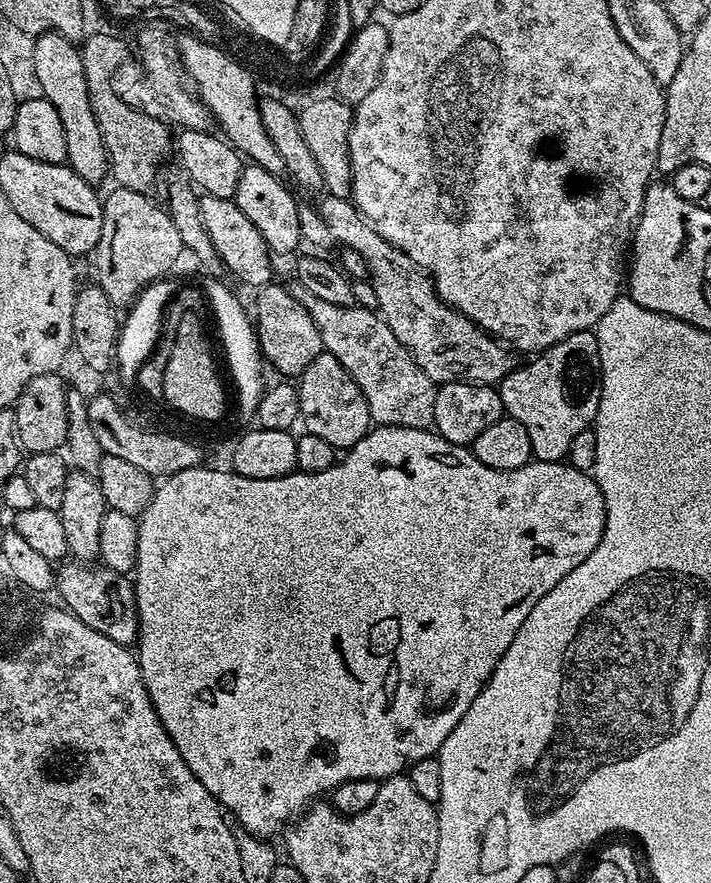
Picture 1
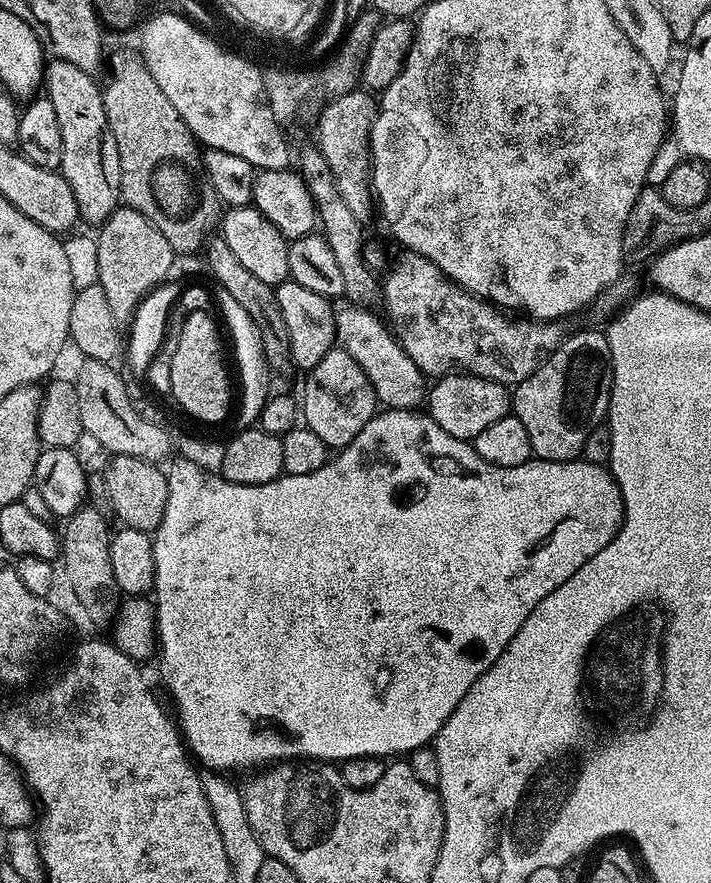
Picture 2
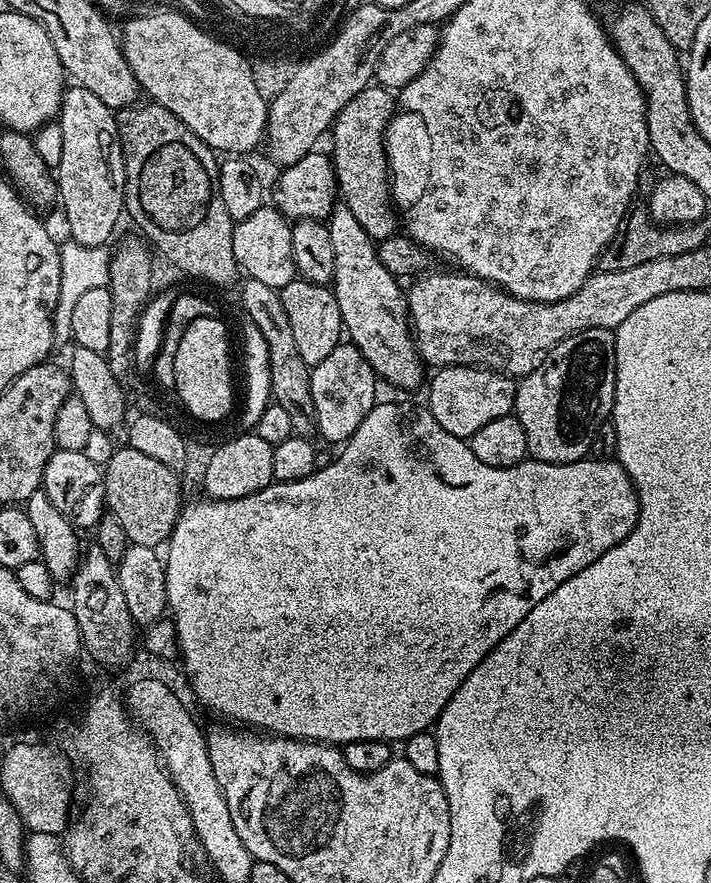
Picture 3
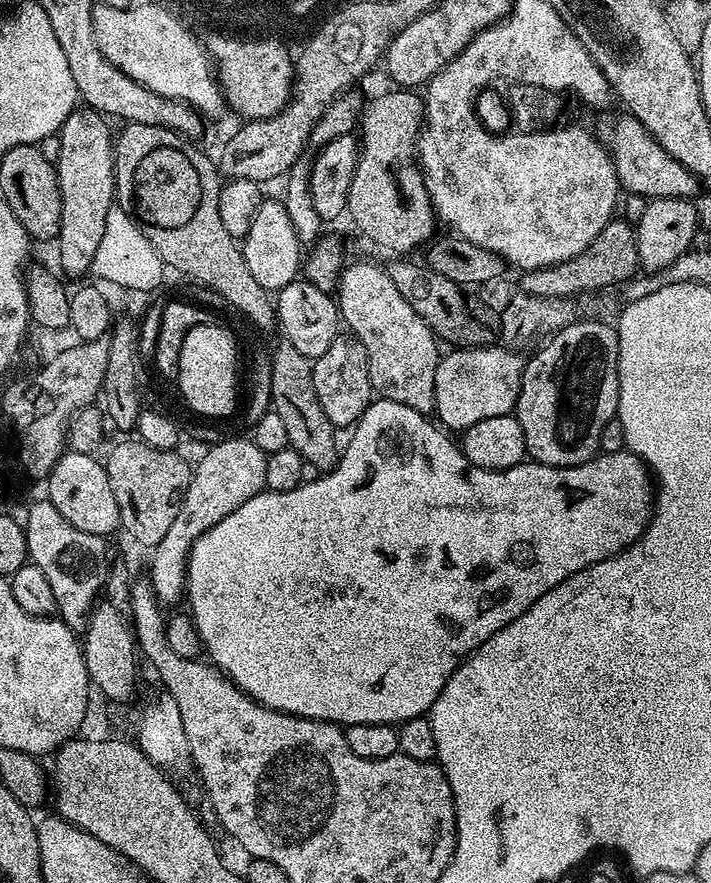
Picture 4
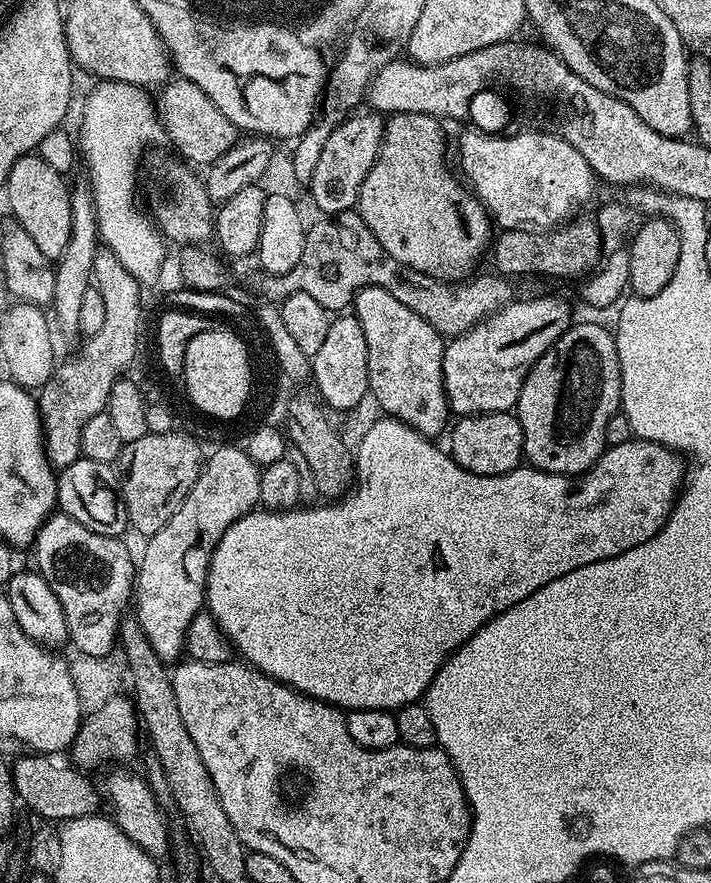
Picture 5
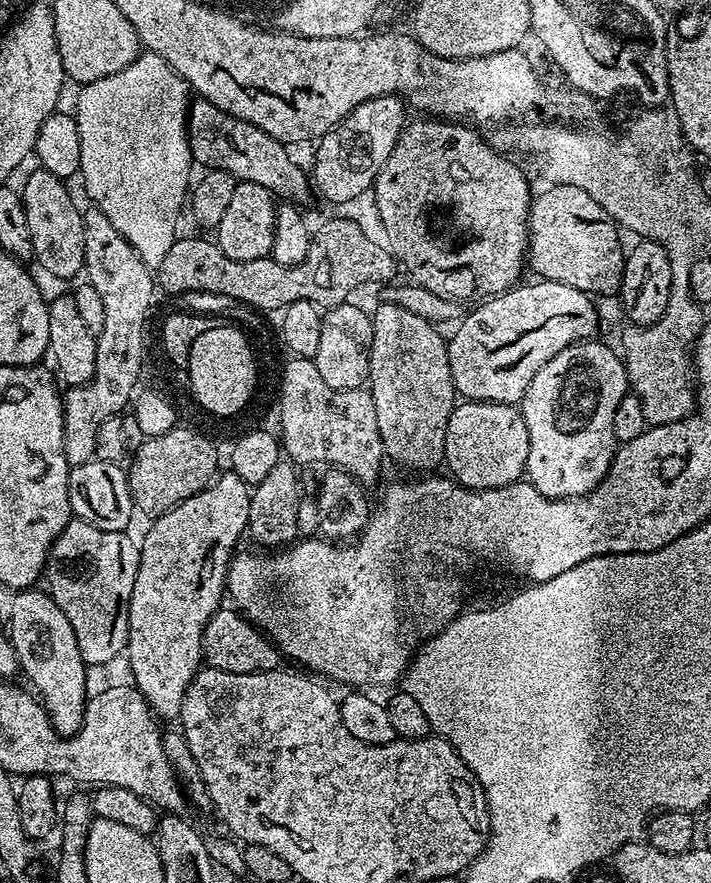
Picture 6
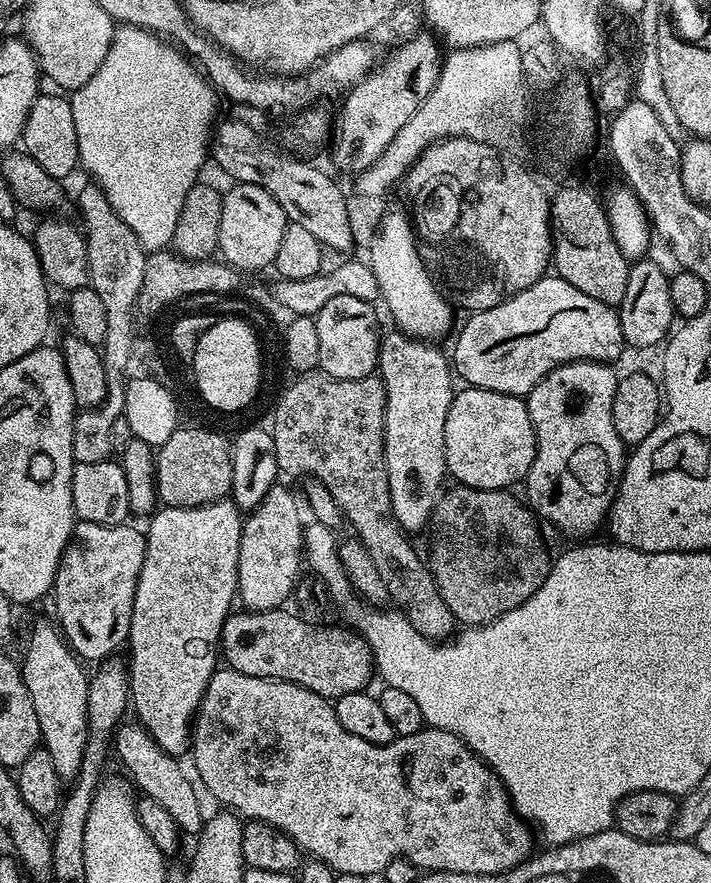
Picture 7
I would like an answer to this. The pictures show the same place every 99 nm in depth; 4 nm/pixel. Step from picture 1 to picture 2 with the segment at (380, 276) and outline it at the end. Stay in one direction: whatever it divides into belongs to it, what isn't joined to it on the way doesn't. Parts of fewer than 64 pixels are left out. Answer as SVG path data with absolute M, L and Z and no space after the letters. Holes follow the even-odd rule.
M405 251L403 255L397 260L395 257L394 263L383 277L382 304L384 300L384 308L388 311L386 320L396 339L425 377L439 378L455 370L460 374L481 376L496 384L515 386L530 378L530 374L534 374L534 370L538 370L542 362L546 362L548 355L566 339L563 323L513 318L495 304L489 304L487 300L481 300L479 296L473 296L471 292L453 284L448 275L438 270L438 266L434 266L434 262L430 262L425 256L409 251Z

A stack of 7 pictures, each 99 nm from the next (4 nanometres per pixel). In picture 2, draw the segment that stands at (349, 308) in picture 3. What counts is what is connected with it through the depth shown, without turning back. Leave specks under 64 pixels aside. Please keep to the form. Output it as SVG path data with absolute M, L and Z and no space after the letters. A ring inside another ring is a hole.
M319 147L304 148L300 152L300 165L298 171L300 177L306 182L310 190L310 198L316 207L316 219L319 227L322 229L322 235L330 250L334 252L335 261L342 270L342 282L344 283L343 295L349 296L351 303L356 306L372 306L377 303L381 295L382 288L378 283L374 273L364 265L363 246L366 241L366 235L362 229L362 221L354 218L354 214L346 206L342 194L338 194L338 186L334 182L334 173L330 170L326 158L319 150Z

